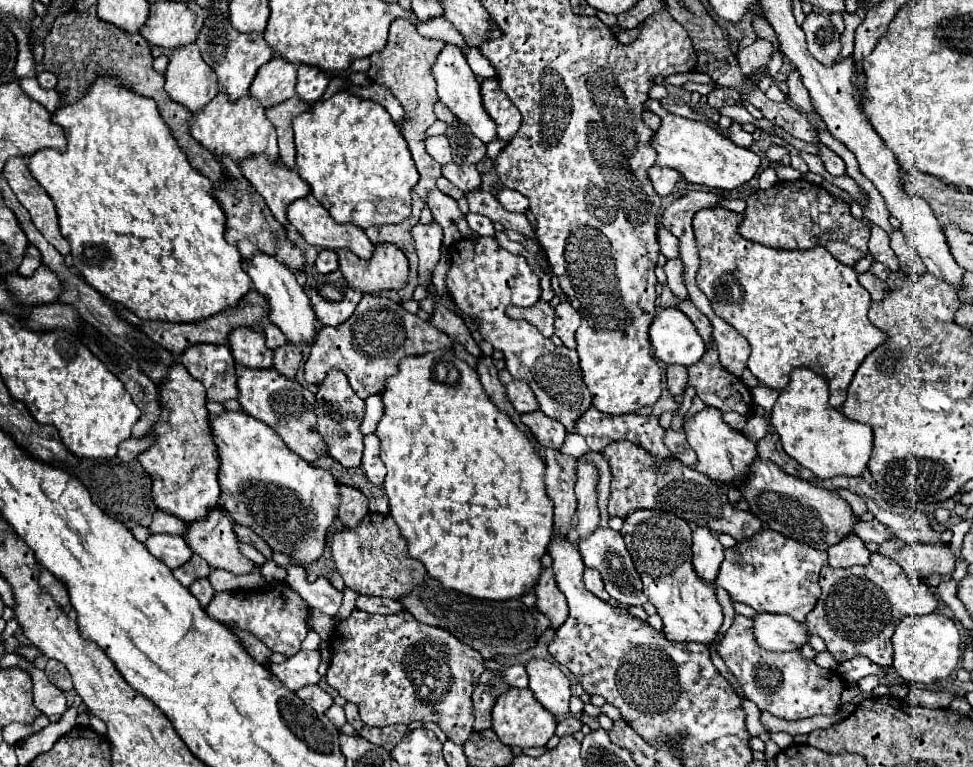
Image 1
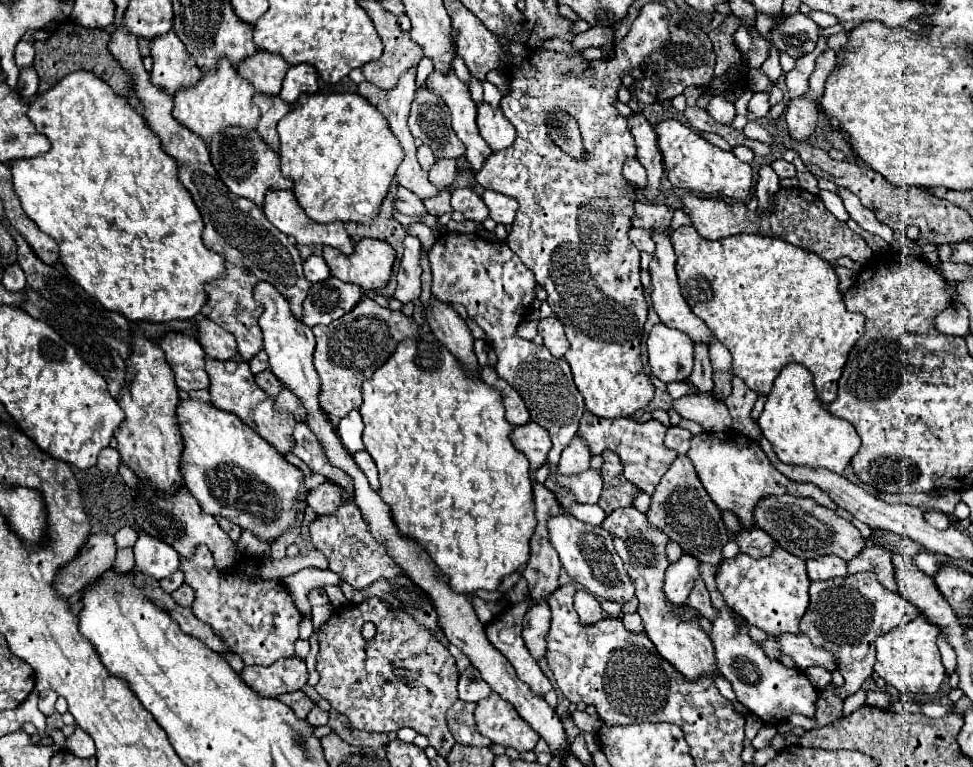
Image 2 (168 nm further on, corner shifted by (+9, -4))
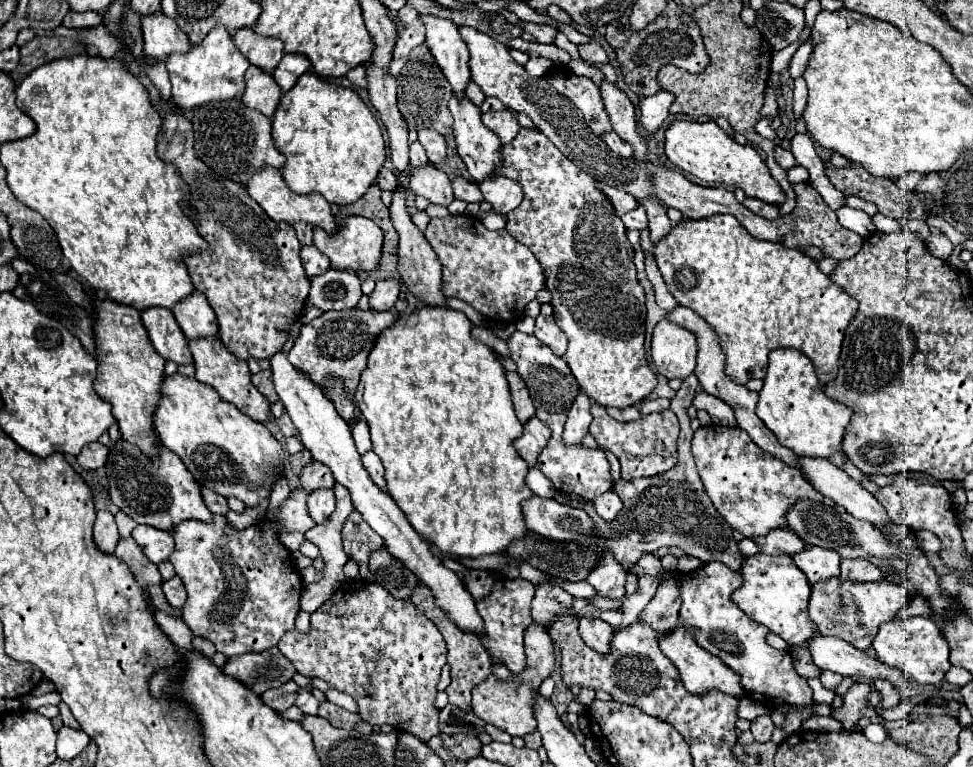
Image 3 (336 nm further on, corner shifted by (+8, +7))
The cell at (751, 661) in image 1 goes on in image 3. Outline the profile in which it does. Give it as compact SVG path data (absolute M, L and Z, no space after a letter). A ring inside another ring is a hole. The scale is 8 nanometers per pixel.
M710 562L700 566L694 572L680 576L682 586L682 608L680 608L680 624L684 626L696 626L698 632L698 644L708 650L710 654L716 654L728 668L734 668L734 672L740 676L740 684L746 690L748 696L754 696L758 702L766 706L784 706L784 704L796 704L796 706L810 706L814 704L812 688L808 686L808 680L800 676L794 670L790 652L776 650L766 644L768 630L750 620L730 598L734 588L742 582L742 576L738 572L726 568L726 564Z

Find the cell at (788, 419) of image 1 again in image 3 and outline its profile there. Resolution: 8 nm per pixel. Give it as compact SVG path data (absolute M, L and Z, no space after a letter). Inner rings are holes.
M792 348L770 352L770 364L764 388L760 390L756 414L774 432L782 446L794 450L798 456L810 458L830 458L840 452L846 426L852 418L852 410L848 406L838 404L824 394L810 358Z

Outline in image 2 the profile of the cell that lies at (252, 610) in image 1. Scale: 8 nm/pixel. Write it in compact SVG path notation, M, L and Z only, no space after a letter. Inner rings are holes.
M197 547L191 557L181 557L179 569L183 571L185 585L189 585L195 591L195 601L193 601L193 615L211 625L215 635L223 641L227 651L239 655L245 665L271 665L277 659L283 657L293 657L295 655L295 641L299 639L299 621L301 613L295 607L289 591L281 581L271 581L271 579L261 579L257 575L259 571L259 561L251 555L239 555L237 563L229 569L217 569L213 555L207 547Z

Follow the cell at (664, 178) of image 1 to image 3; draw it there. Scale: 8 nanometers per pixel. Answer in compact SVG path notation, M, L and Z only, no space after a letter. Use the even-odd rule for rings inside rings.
M616 132L606 134L602 140L610 146L610 150L612 150L614 154L618 154L618 156L622 156L622 158L632 158L632 148L630 148L630 144L626 144Z

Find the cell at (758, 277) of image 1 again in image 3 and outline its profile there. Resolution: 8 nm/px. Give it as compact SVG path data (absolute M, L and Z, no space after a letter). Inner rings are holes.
M718 214L702 220L682 218L670 234L658 242L654 256L666 286L678 304L692 308L716 328L722 340L722 350L726 352L724 372L730 380L736 384L746 384L752 378L762 380L768 354L776 348L802 350L812 360L820 384L828 384L836 378L844 332L858 312L858 302L830 282L808 254L790 250L778 242L758 240L734 216Z

